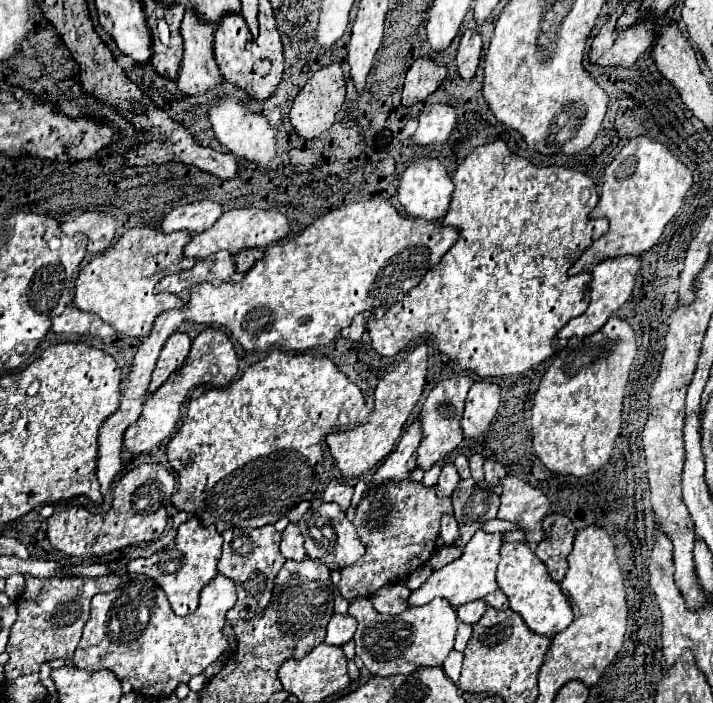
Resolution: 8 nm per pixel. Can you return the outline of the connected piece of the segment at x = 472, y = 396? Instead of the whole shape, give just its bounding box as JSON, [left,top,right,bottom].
[461,381,501,437]

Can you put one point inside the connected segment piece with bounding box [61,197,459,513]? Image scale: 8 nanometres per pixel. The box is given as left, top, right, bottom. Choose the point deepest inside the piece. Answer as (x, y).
(365, 255)

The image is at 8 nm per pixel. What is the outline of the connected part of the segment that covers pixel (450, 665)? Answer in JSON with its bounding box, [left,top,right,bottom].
[443,651,463,683]

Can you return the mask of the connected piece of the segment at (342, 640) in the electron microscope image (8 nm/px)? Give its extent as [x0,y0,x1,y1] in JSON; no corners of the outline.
[327,615,357,645]

